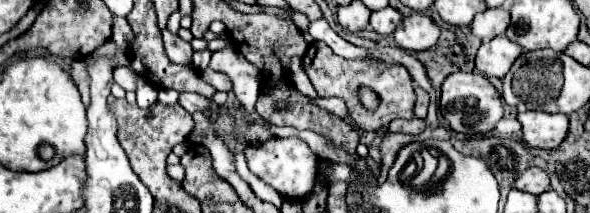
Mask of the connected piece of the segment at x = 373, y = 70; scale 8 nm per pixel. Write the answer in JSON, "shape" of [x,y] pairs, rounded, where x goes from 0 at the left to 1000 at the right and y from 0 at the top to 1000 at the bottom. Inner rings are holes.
{"shape":[[[531,197],[524,207],[524,244],[514,272],[514,329],[520,338],[541,451],[578,451],[588,479],[592,535],[602,563],[605,601],[612,610],[646,610],[656,601],[659,573],[669,554],[690,554],[690,563],[700,554],[700,488],[703,488],[703,441],[697,404],[700,376],[690,319],[680,300],[656,300],[639,282],[585,282],[564,254],[554,207]],[[612,413],[629,413],[642,451],[642,498],[636,516],[625,516],[608,479]]]}

